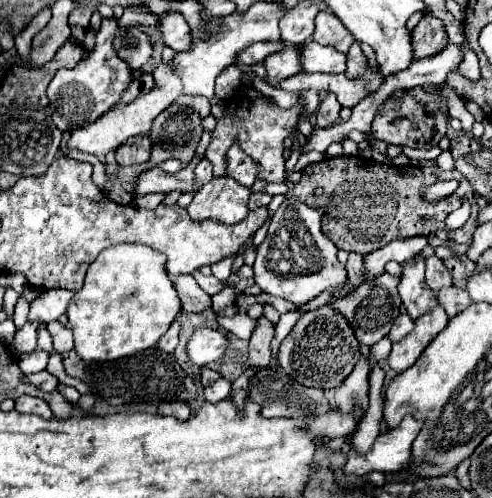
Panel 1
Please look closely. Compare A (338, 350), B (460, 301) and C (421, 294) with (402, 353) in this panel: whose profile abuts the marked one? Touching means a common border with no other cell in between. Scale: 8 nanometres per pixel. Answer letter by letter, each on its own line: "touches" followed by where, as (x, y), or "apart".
A: apart
B: touches (444, 309)
C: touches (426, 312)

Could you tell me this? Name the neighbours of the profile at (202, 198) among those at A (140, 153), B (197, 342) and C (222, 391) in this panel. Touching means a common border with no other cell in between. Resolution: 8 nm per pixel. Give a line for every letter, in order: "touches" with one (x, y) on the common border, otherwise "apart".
A: apart
B: apart
C: apart

